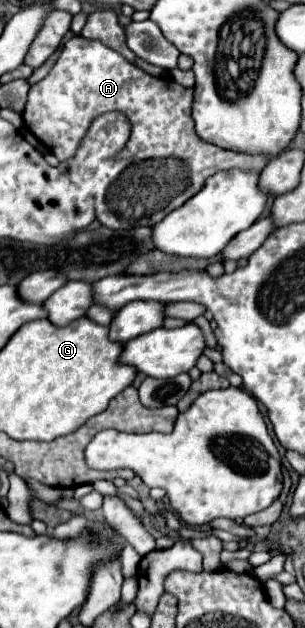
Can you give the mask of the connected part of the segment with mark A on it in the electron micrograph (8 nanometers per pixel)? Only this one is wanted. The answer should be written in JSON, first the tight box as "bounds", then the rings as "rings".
{"bounds":[22,36,270,230],"rings":[[[82,36],[68,40],[50,74],[30,88],[22,118],[26,128],[44,146],[48,146],[58,160],[68,160],[75,155],[92,121],[106,112],[122,112],[132,124],[126,146],[112,158],[104,160],[98,168],[100,190],[98,190],[98,202],[96,202],[96,218],[112,230],[154,226],[172,210],[180,208],[186,200],[190,200],[204,186],[206,178],[210,178],[212,174],[220,170],[230,170],[230,168],[260,172],[270,160],[268,154],[260,156],[260,154],[230,152],[200,140],[198,134],[194,132],[194,120],[190,116],[192,88],[184,88],[168,76],[150,76],[136,64],[122,58],[112,48],[104,46],[102,42],[86,40]]]}

